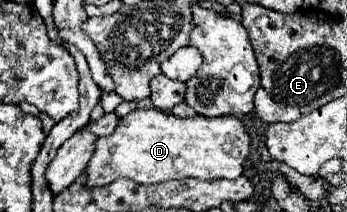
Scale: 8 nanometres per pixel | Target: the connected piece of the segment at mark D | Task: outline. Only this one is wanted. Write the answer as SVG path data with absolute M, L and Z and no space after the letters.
M138 109L122 117L112 135L96 141L96 151L86 165L86 185L104 187L120 177L140 185L188 177L206 181L236 179L246 171L250 143L246 125L238 117L176 117L158 109Z

